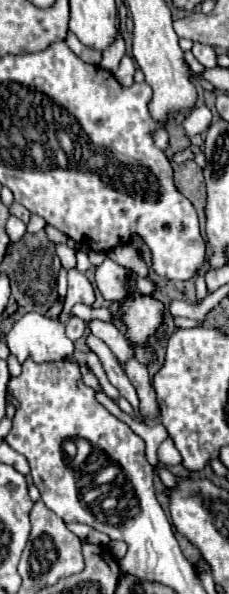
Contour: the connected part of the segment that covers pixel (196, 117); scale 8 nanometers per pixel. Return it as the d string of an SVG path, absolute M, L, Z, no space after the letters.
M194 107L192 113L186 117L184 121L184 129L186 129L186 135L192 137L192 135L198 135L202 133L204 129L208 129L210 125L210 119L212 119L212 113L208 107Z

